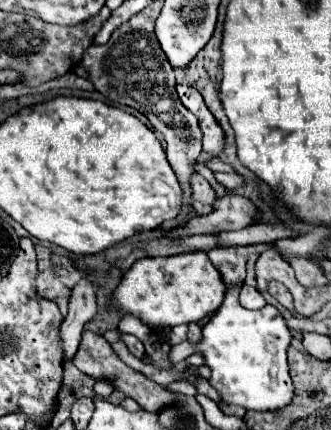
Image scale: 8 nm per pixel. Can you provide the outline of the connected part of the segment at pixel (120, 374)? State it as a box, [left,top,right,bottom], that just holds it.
[74,331,172,411]

